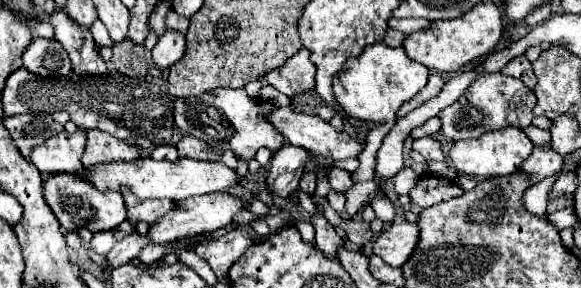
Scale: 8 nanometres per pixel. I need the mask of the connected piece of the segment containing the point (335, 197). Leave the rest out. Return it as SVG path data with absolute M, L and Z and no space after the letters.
M331 190L327 195L327 198L332 208L338 212L342 219L346 221L350 221L352 219L352 217L345 211L346 197L344 193Z

